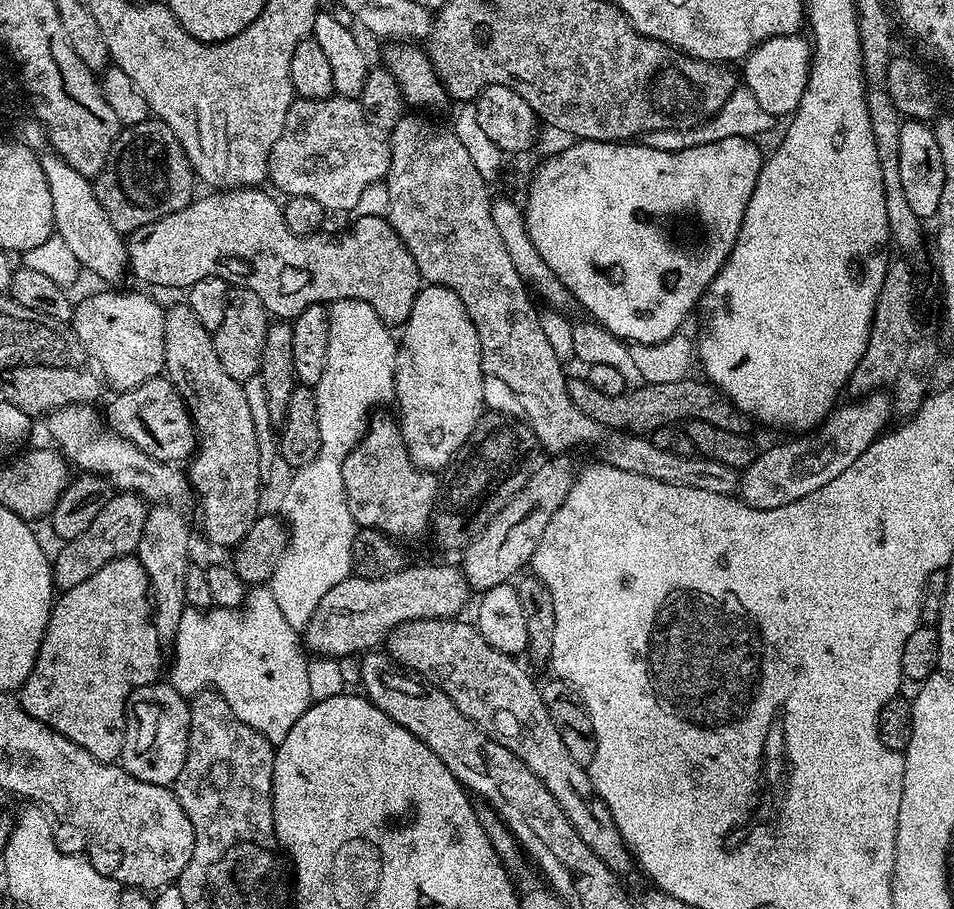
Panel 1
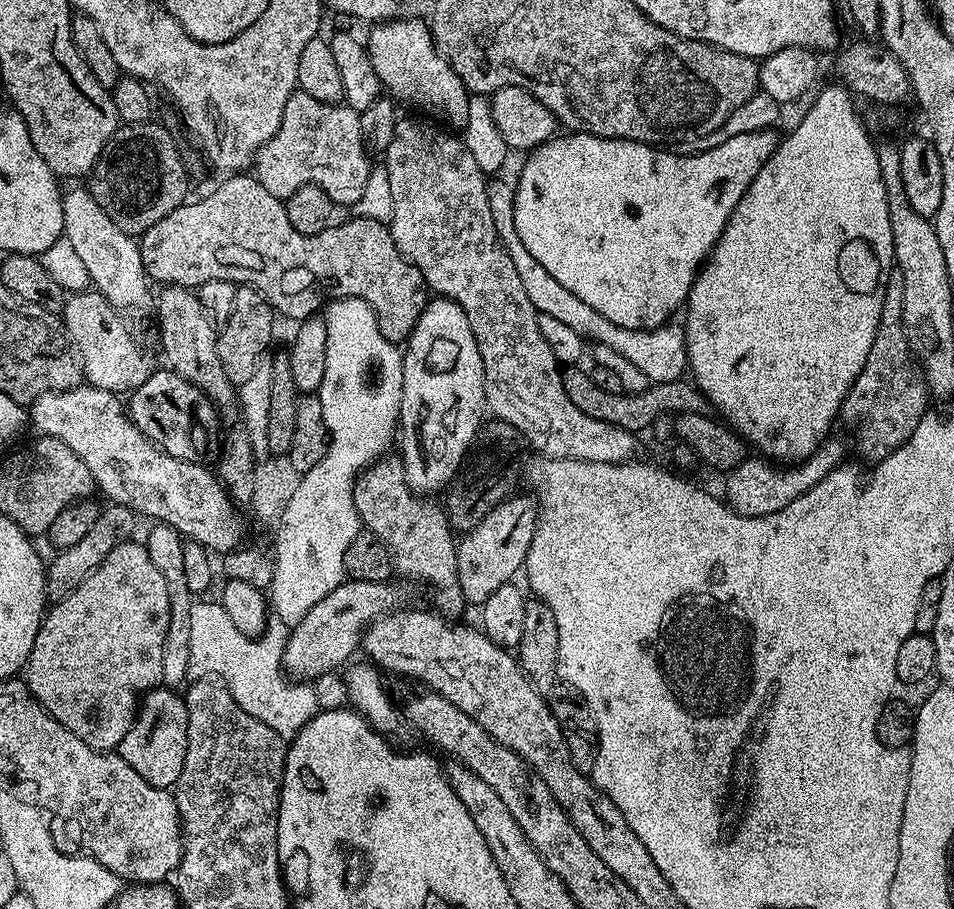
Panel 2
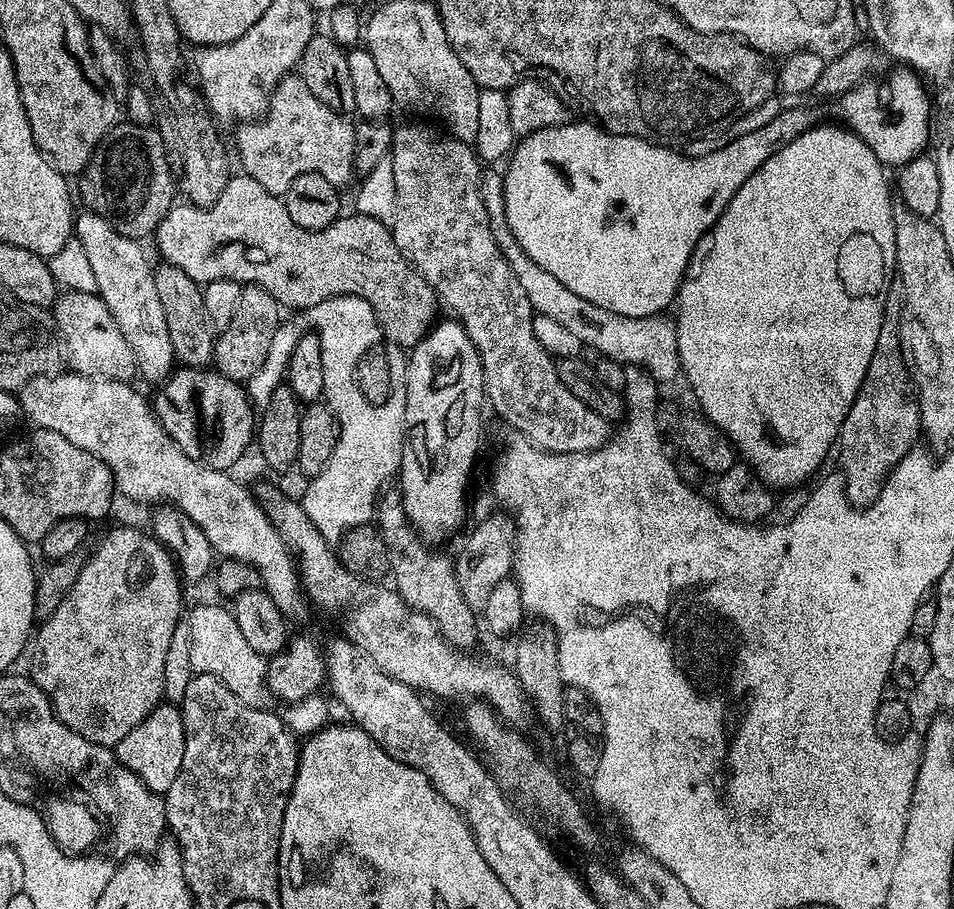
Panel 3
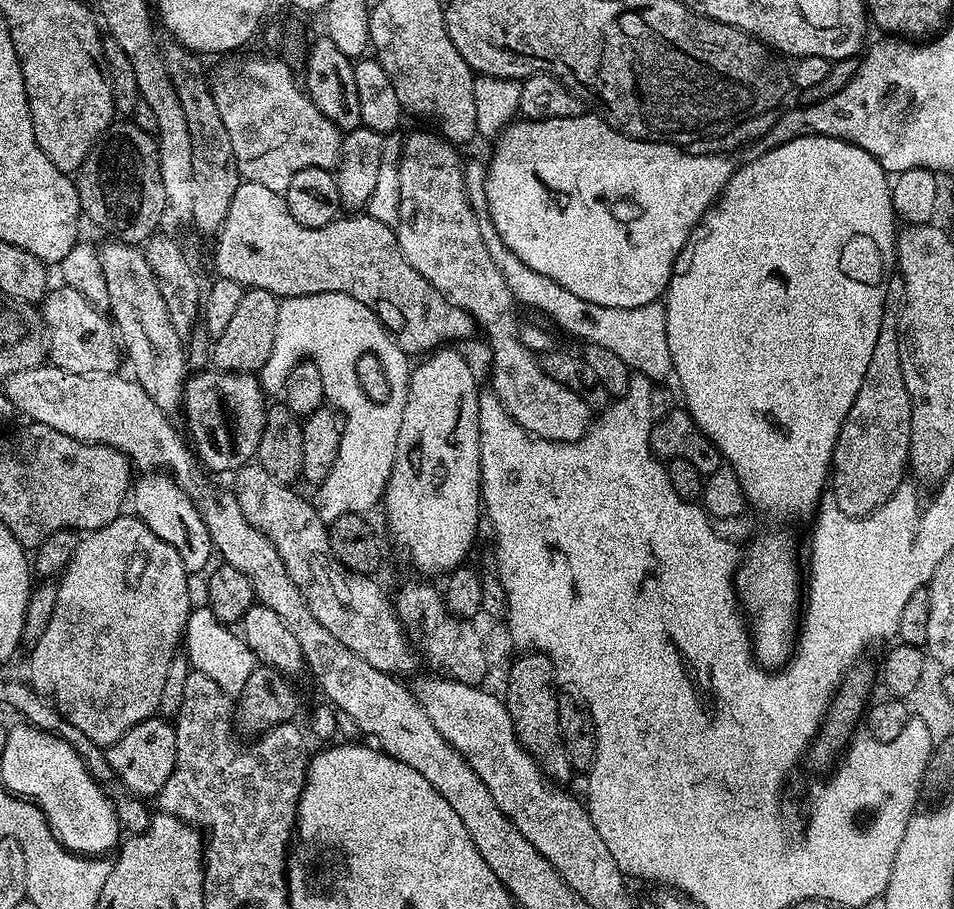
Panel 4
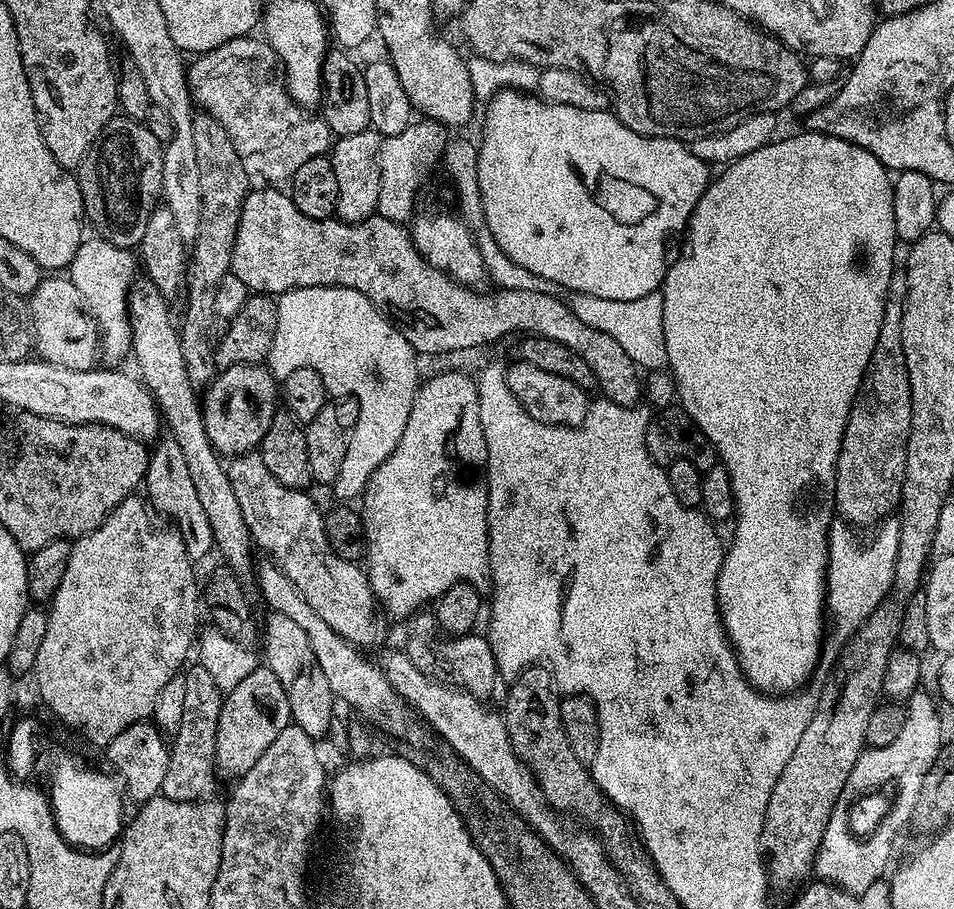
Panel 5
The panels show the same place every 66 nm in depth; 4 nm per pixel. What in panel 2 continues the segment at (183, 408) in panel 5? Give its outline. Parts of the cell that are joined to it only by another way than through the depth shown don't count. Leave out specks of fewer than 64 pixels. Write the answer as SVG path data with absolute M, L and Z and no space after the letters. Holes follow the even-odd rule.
M80 186L64 192L62 222L63 235L81 256L91 287L103 294L118 310L142 307L148 300L150 278L144 273L140 245L110 222L110 214L94 202L87 187Z

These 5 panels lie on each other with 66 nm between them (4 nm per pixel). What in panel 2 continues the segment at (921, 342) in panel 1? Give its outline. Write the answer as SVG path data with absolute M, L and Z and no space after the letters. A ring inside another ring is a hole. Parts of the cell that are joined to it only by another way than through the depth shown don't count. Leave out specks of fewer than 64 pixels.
M896 298L885 299L874 346L870 346L870 358L866 358L866 366L862 366L862 374L858 374L854 386L848 391L842 409L843 419L860 424L856 428L857 450L869 456L872 462L886 459L912 437L918 422L929 411L928 400L928 385L918 371L914 353L908 348L900 301Z

